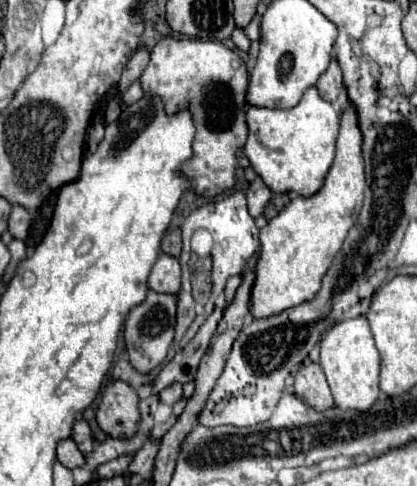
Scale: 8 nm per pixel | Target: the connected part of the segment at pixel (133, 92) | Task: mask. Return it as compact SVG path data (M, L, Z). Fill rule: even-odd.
M134 81L130 87L128 87L128 91L122 95L122 103L126 103L126 105L132 105L132 103L136 103L140 97L142 97L142 85L140 85L140 81Z

